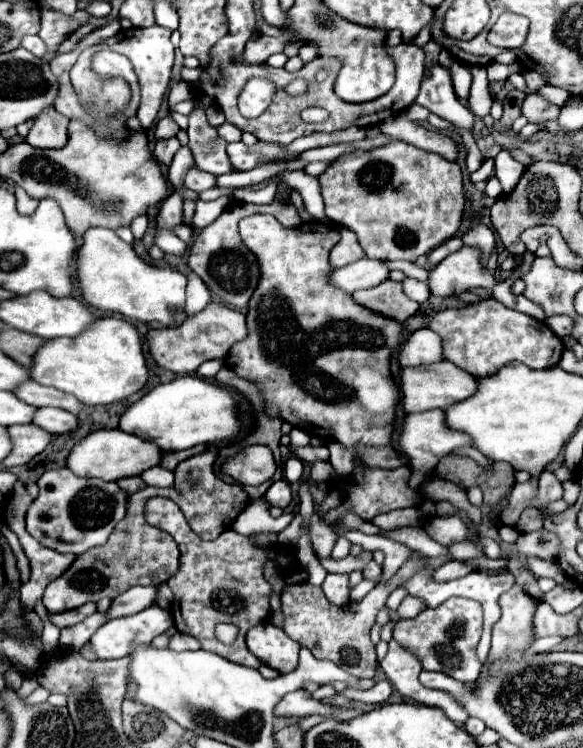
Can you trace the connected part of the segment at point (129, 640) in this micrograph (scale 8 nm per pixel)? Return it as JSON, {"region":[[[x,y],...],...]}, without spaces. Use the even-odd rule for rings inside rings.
{"region":[[[151,605],[137,615],[107,621],[95,631],[89,643],[99,659],[121,659],[129,655],[133,643],[151,643],[169,627],[173,627],[171,613],[167,609]]]}

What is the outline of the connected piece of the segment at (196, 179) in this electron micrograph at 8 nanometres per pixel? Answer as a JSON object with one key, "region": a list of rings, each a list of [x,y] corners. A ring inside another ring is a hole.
{"region":[[[193,167],[193,169],[187,171],[187,175],[183,179],[183,185],[187,189],[195,191],[195,193],[201,193],[205,189],[215,187],[215,177],[209,175],[209,173],[205,173],[205,171],[201,171],[201,169],[197,169],[197,167]]]}

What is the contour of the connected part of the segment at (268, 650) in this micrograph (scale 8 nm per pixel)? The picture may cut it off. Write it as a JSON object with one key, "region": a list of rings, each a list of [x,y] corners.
{"region":[[[263,623],[247,633],[249,651],[265,665],[279,673],[291,673],[297,667],[301,645],[293,641],[281,627]]]}

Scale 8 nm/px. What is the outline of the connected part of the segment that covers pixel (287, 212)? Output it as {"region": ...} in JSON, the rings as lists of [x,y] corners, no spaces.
{"region":[[[277,197],[269,205],[253,205],[253,203],[243,203],[243,201],[231,201],[229,207],[217,217],[215,223],[209,227],[201,229],[189,249],[189,267],[203,279],[203,283],[209,287],[209,291],[227,307],[243,309],[247,307],[253,291],[257,289],[259,283],[259,263],[257,257],[245,247],[245,243],[239,237],[237,223],[243,217],[257,215],[257,213],[271,214],[277,217],[285,227],[297,227],[301,225],[301,217],[297,215],[297,209],[293,207],[291,201]]]}

